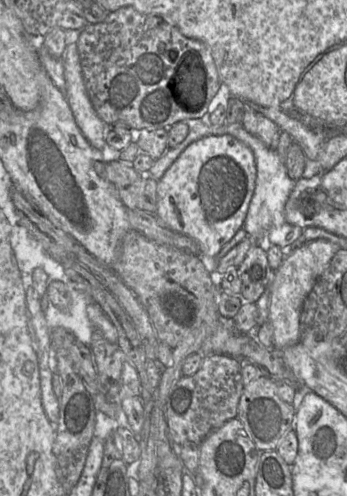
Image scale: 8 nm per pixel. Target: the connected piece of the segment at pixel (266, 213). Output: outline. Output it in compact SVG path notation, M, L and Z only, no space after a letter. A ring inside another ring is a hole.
M188 123L189 132L186 138L173 149L168 149L159 159L154 161L145 177L159 181L166 170L174 163L179 155L193 142L208 136L231 135L246 144L252 151L256 165L255 189L251 198L246 218L242 229L248 236L257 241L266 241L269 245L287 248L296 239L297 234L304 228L289 224L284 216L285 204L294 188L295 181L290 179L284 162L275 150L265 146L265 144L257 137L248 133L240 124L213 126L205 124ZM287 233L285 239L283 236Z

